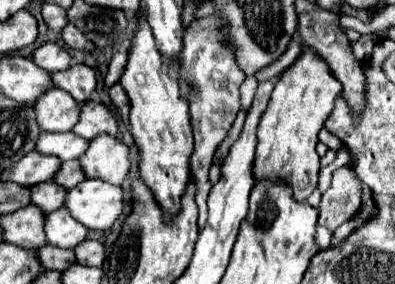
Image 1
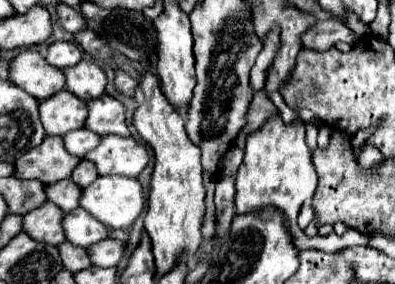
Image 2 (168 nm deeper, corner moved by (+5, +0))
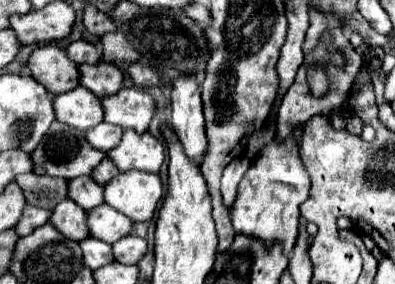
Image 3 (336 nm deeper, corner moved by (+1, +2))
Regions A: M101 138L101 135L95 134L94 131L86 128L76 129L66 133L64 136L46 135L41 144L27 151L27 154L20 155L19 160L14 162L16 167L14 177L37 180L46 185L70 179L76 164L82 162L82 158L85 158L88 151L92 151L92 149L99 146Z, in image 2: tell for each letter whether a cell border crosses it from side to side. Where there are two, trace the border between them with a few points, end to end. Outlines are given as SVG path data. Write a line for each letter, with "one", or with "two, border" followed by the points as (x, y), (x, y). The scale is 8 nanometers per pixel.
A: two, border (62, 136), (63, 145), (72, 154), (78, 155), (81, 158)

